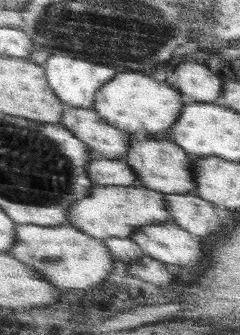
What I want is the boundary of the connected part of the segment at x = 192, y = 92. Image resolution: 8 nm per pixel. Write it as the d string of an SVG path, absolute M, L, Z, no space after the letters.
M184 64L174 74L170 74L170 82L184 95L187 104L195 102L211 102L222 96L224 82L204 64Z

